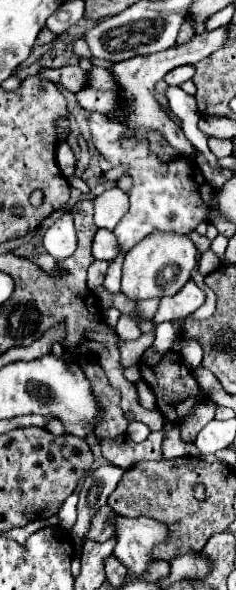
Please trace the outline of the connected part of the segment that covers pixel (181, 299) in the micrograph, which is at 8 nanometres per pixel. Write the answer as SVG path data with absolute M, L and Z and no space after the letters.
M189 280L175 296L161 300L153 322L159 324L159 322L165 322L165 320L183 318L183 316L195 312L203 304L205 304L205 292L193 280Z

